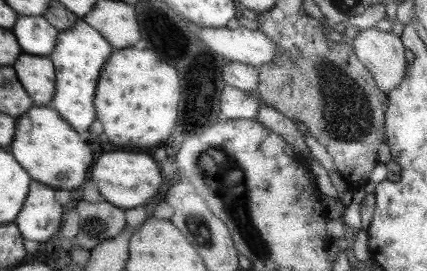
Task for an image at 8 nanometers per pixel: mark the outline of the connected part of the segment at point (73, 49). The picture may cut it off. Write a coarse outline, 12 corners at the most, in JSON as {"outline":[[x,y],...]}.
{"outline":[[81,18],[49,54],[53,109],[77,132],[93,94],[111,44]]}

